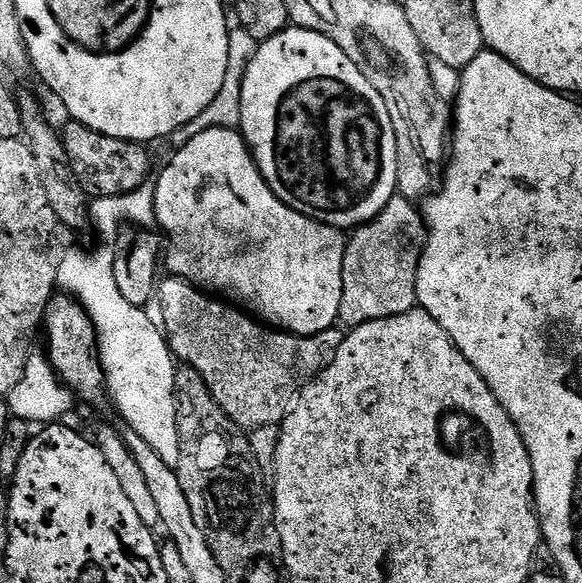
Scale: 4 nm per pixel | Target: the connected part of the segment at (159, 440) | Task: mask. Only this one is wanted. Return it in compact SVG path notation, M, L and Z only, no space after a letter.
M110 248L96 250L94 257L90 253L75 256L60 267L58 284L85 309L98 332L98 357L102 360L112 405L114 401L128 428L136 431L164 463L176 467L180 463L180 439L176 431L178 404L174 394L176 358L170 352L159 322L155 318L154 322L143 306L128 303L128 299L120 295L114 274L114 254L115 250Z

